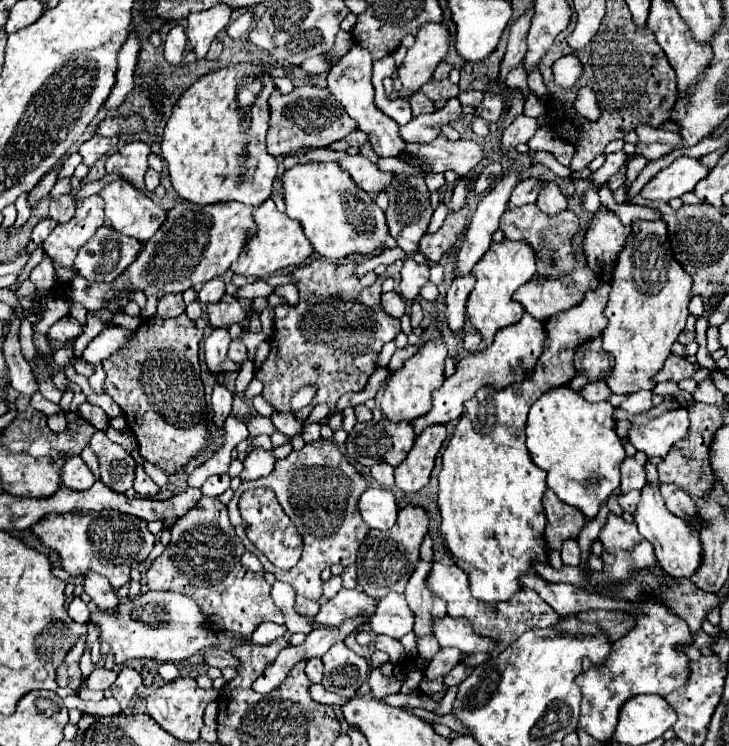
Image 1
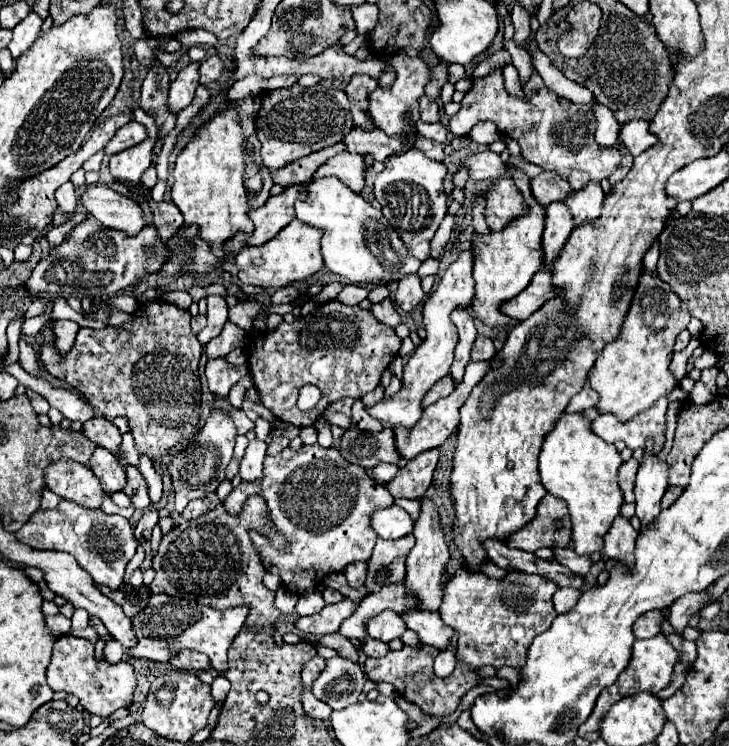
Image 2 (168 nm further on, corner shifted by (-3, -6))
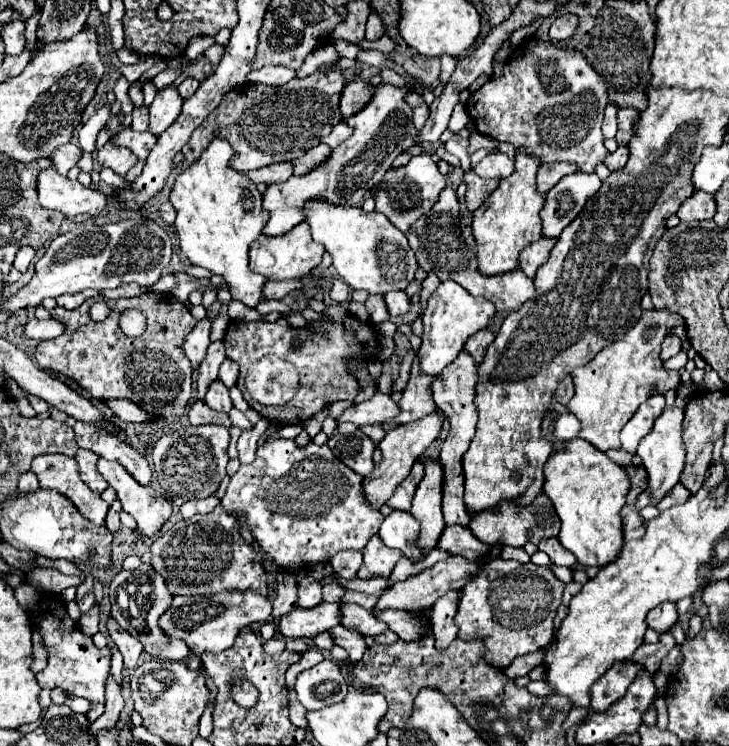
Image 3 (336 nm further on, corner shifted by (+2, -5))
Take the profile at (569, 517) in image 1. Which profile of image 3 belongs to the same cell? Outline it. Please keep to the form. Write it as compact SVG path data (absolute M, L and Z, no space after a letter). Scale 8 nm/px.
M539 493L533 499L533 503L529 503L527 507L519 505L519 501L513 499L513 501L497 503L497 507L493 511L485 509L485 511L477 511L477 513L473 513L473 511L467 511L467 513L471 517L471 521L469 521L471 533L487 545L501 543L501 545L511 545L511 547L523 547L527 541L537 545L541 539L559 535L559 519L557 519L551 499L545 493Z

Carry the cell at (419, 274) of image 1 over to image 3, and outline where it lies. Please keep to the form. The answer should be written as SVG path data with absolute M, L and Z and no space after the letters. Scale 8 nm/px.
M391 291L385 295L385 305L387 305L387 311L391 317L397 317L397 315L403 315L409 311L409 301L407 301L407 295L405 291Z

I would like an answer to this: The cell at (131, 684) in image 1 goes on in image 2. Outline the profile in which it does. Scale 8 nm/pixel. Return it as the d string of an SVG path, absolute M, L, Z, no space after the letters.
M66 634L54 646L54 656L46 670L46 676L52 690L64 690L68 694L78 696L84 710L104 718L116 712L118 708L126 708L128 704L132 704L136 690L136 676L134 668L128 662L118 662L112 666L108 662L96 662L92 654L94 654L92 642L88 642L86 638Z

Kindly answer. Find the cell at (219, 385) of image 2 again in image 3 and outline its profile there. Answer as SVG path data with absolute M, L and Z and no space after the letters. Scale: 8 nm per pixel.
M217 379L217 383L213 383L213 387L209 387L209 391L205 395L205 403L213 411L225 411L225 413L229 413L233 407L233 401L229 397L229 389L219 379Z

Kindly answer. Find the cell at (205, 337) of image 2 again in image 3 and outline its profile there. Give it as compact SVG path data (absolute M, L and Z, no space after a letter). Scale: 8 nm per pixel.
M203 319L199 321L193 331L185 337L185 343L183 343L183 351L185 351L185 357L191 361L191 369L195 371L203 359L205 359L205 353L207 353L207 347L209 347L209 331L211 331L211 321L209 319Z

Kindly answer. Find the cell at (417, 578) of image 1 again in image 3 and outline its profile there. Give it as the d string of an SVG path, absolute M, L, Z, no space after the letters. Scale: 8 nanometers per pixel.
M423 455L419 457L419 461L425 465L425 475L417 485L411 515L421 523L417 543L425 553L429 553L437 545L441 531L445 529L441 513L441 491L443 491L445 473L439 459Z

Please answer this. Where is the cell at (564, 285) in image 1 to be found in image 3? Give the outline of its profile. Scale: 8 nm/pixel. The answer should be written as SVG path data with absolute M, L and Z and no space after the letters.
M449 185L441 191L439 201L431 207L429 215L423 215L421 219L417 219L417 223L411 225L411 229L405 233L417 261L419 267L425 273L435 273L439 277L439 281L455 281L459 283L463 289L467 289L471 295L481 295L485 299L491 299L497 307L497 311L513 311L519 309L527 299L531 299L535 295L535 285L529 277L525 277L525 273L521 273L521 269L515 271L507 271L501 275L483 275L477 269L477 257L475 251L467 247L465 239L461 237L461 223L459 223L461 215L459 215L459 201L455 195L455 189Z

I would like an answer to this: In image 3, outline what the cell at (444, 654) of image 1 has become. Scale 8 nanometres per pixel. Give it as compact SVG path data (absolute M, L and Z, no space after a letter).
M449 591L443 597L439 597L431 609L431 627L437 649L449 647L449 643L457 637L457 627L453 623L453 617L457 613L457 601L459 591Z

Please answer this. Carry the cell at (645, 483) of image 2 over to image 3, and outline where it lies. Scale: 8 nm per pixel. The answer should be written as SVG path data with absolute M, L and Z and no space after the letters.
M687 383L681 387L679 395L677 395L677 401L673 407L665 407L663 413L655 419L655 427L653 427L653 433L649 433L649 437L645 437L639 447L637 447L637 455L641 457L643 461L643 467L647 469L647 475L649 475L649 483L647 483L647 491L651 493L651 501L653 505L665 497L677 483L679 483L679 477L683 473L683 467L685 467L685 443L683 443L683 415L685 415L685 405L687 401L693 397L695 393L695 385L693 383Z

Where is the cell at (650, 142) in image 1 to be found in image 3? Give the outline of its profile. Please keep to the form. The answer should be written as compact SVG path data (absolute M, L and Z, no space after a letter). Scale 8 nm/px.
M621 107L617 113L617 123L619 123L619 131L617 131L617 143L627 145L629 139L633 137L633 121L637 119L639 111L633 107Z

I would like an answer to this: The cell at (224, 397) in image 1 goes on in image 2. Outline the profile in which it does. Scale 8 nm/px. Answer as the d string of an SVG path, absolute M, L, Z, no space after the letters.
M214 408L204 428L200 430L200 434L194 438L194 442L184 452L176 454L170 462L170 476L172 476L174 494L176 494L176 500L174 500L176 512L182 512L190 500L202 498L208 492L216 492L216 488L224 480L224 470L228 462L232 460L234 440L236 440L236 426L232 418L226 414L226 410Z

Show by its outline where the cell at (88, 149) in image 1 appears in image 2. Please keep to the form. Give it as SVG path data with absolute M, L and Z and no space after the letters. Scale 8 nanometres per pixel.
M130 120L130 122L128 122L126 126L122 126L122 128L116 132L116 136L106 144L104 154L106 154L106 156L114 156L114 154L118 154L118 152L122 152L122 150L128 150L128 148L140 144L144 138L146 138L146 128L144 128L142 124L138 124L136 120Z

